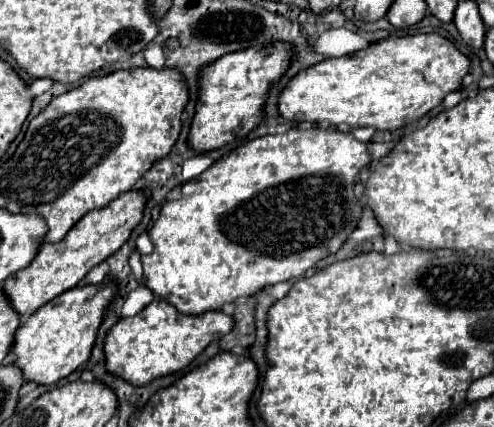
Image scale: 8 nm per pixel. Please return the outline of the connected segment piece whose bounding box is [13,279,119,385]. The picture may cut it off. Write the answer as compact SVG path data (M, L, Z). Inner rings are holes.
M105 279L99 285L77 285L27 317L27 321L17 329L13 345L13 355L17 357L15 363L23 369L25 379L37 381L39 385L55 385L71 375L79 365L87 363L97 341L97 331L105 319L105 311L117 293L119 287L115 279Z

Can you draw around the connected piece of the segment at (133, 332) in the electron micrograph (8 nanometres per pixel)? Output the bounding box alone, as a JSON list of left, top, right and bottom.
[105,301,235,385]

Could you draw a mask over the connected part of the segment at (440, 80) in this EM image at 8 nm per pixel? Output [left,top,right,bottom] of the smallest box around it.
[279,33,469,131]

